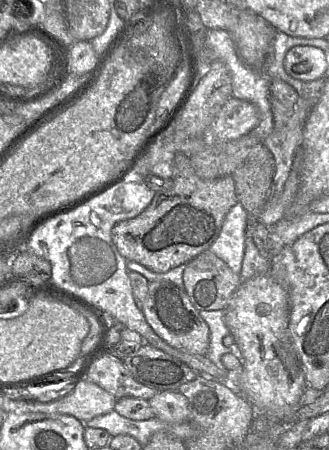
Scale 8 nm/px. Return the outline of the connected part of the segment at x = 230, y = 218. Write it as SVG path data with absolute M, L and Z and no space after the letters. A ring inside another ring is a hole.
M237 202L226 214L218 237L209 247L236 274L242 269L247 218L248 212Z

